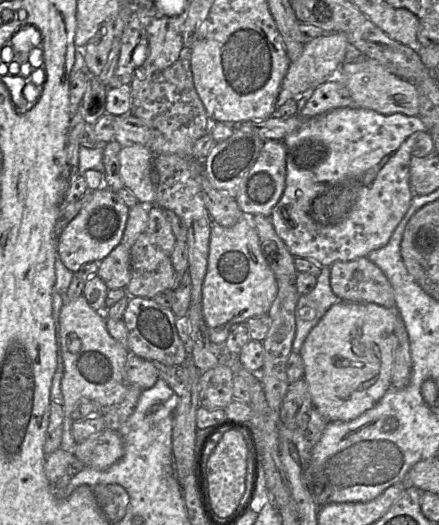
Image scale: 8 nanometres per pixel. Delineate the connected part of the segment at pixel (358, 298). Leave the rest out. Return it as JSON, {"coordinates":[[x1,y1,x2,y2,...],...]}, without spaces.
{"coordinates":[[367,257,337,261,329,267,331,288,341,301,395,308,395,294,389,280]]}

